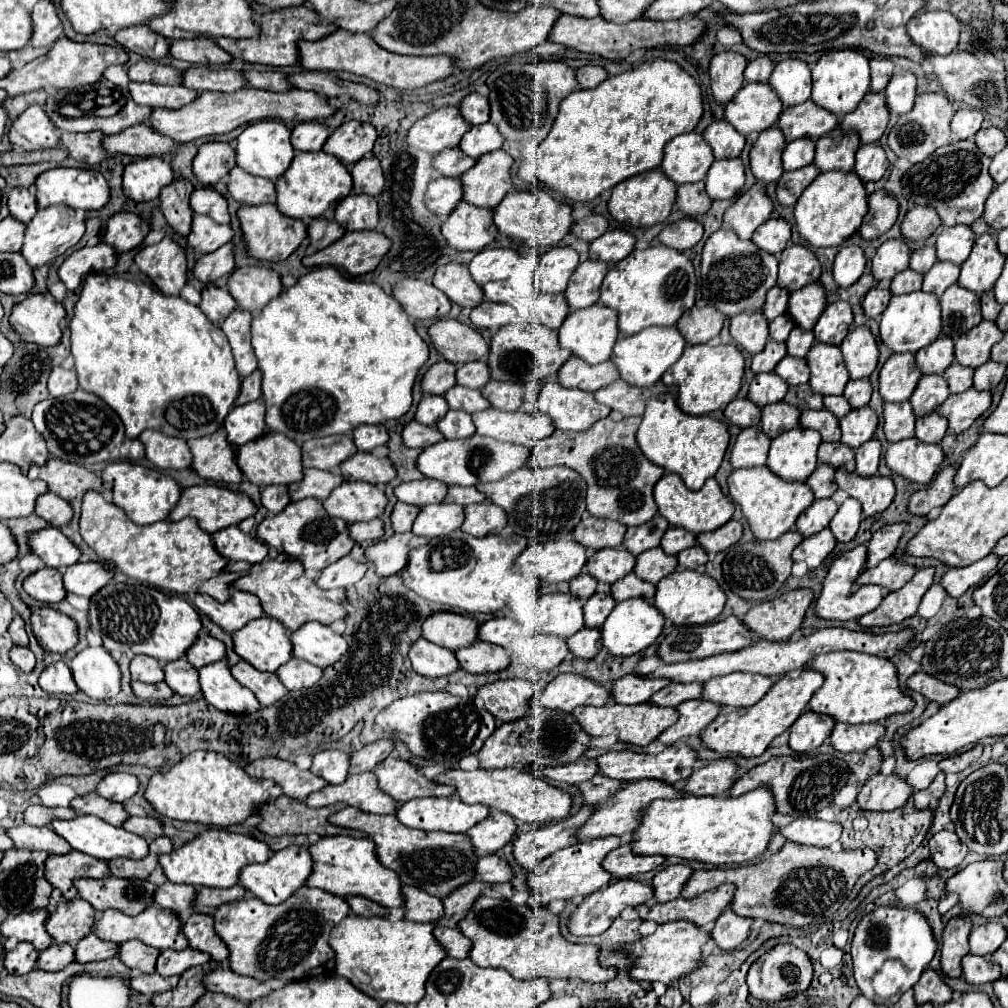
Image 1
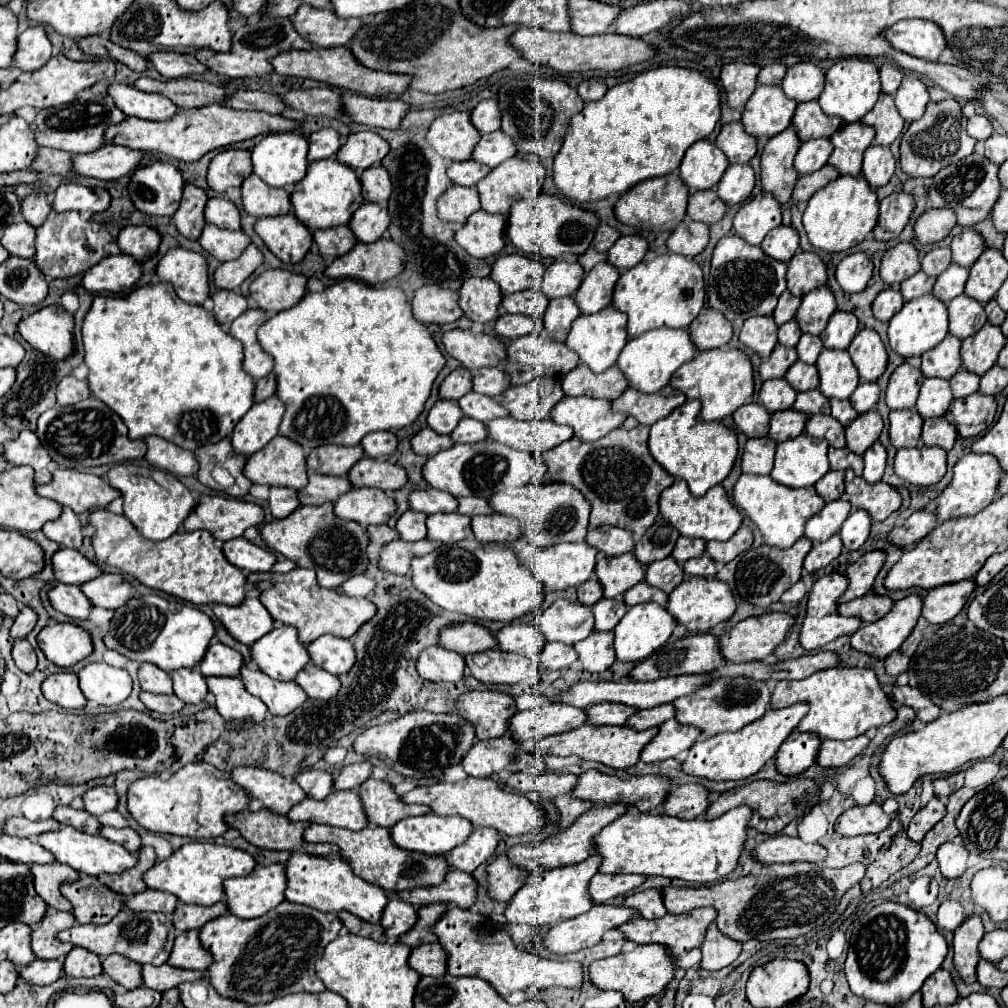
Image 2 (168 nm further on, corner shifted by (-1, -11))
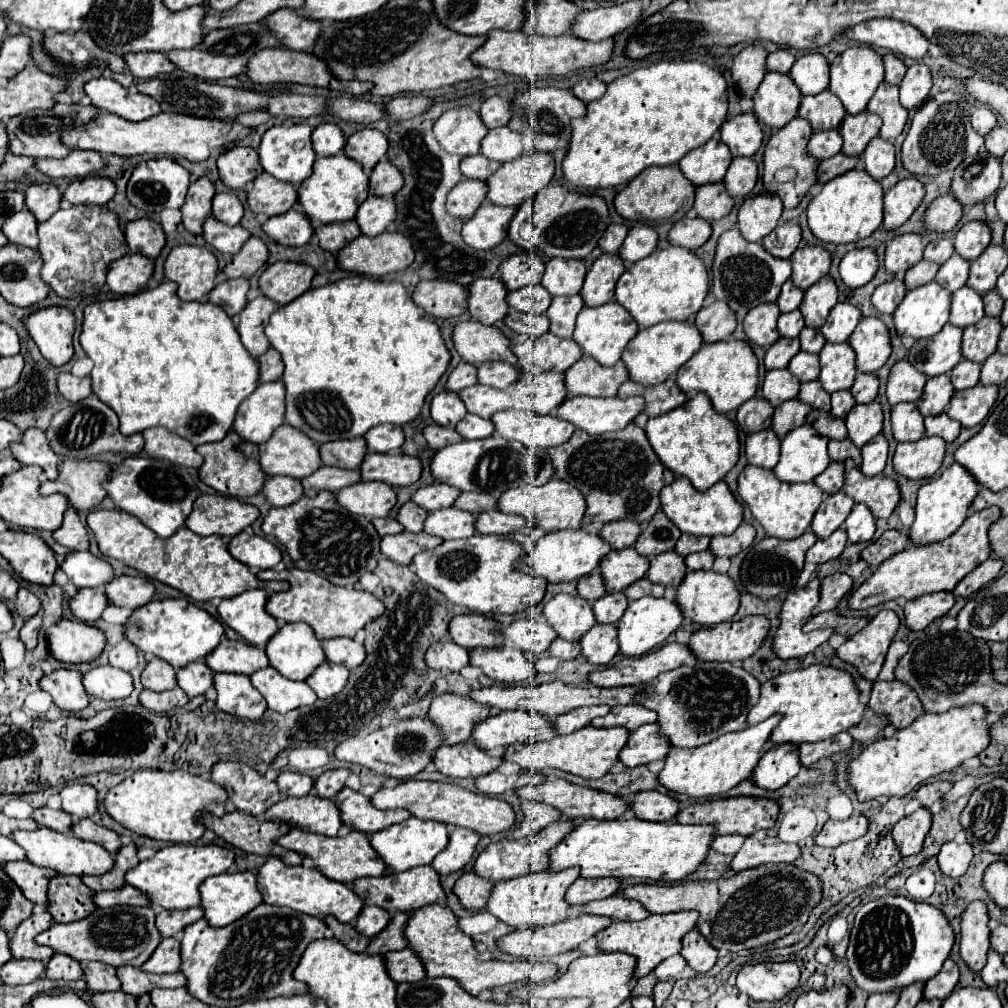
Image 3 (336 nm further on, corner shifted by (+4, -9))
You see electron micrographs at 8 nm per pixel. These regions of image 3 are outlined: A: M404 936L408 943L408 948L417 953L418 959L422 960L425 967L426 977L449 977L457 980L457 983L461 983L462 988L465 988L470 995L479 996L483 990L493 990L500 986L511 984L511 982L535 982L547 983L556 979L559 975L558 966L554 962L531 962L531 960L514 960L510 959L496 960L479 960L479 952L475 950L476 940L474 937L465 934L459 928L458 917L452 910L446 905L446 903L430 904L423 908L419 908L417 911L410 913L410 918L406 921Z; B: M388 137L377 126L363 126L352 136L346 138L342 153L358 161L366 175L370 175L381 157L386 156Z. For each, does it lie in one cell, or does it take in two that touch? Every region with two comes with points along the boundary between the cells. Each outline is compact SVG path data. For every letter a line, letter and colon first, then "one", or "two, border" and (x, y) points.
A: one
B: one

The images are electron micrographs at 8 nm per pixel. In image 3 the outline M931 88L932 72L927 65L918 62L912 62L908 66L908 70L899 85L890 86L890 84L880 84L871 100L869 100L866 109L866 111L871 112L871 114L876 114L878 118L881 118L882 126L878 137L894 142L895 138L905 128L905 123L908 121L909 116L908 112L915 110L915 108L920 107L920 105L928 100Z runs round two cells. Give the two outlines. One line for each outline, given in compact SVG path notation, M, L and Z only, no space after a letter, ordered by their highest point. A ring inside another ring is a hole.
M912 62L898 88L900 104L911 112L930 97L932 72L927 65Z
M882 83L867 104L866 111L881 118L882 126L878 137L894 142L908 121L908 110L900 104L898 85Z

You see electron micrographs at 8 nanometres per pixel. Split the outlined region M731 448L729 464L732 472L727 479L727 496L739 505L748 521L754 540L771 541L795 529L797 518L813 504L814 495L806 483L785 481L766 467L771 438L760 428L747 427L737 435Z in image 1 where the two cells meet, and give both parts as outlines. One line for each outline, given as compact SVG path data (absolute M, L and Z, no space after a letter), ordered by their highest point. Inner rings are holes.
M760 426L741 430L736 440L729 455L732 470L766 466L772 439L765 435Z
M766 466L735 469L727 479L727 496L739 505L754 540L771 541L795 529L797 518L813 504L814 495L806 483L785 481Z

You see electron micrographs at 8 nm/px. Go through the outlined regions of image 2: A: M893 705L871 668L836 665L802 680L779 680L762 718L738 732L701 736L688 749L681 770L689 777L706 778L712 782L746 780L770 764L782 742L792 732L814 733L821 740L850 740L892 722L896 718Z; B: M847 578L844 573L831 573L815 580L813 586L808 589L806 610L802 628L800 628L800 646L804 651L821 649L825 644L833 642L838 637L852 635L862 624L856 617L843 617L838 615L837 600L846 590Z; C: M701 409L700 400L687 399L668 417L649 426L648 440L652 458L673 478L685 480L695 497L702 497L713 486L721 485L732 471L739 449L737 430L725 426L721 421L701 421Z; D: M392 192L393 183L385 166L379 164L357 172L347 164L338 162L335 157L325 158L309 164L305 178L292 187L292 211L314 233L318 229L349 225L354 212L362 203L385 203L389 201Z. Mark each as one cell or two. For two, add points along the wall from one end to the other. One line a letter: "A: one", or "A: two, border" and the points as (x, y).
A: two, border (769, 708), (781, 708), (797, 702), (804, 702), (808, 709), (795, 726), (795, 730)
B: one
C: one
D: two, border (360, 172), (358, 177), (361, 186), (361, 196), (364, 201)

